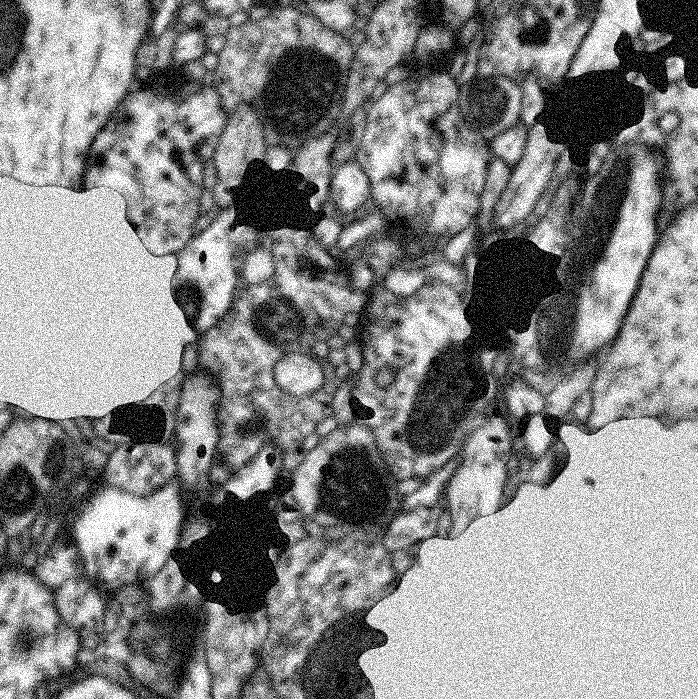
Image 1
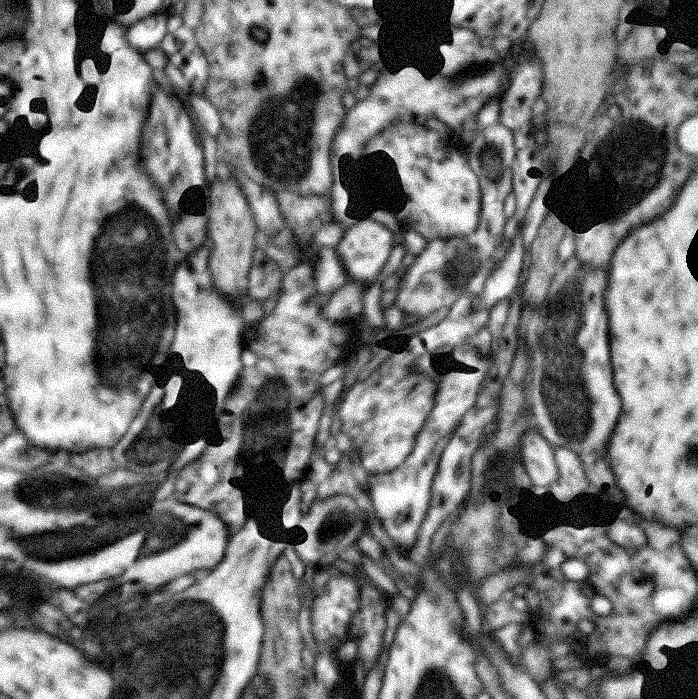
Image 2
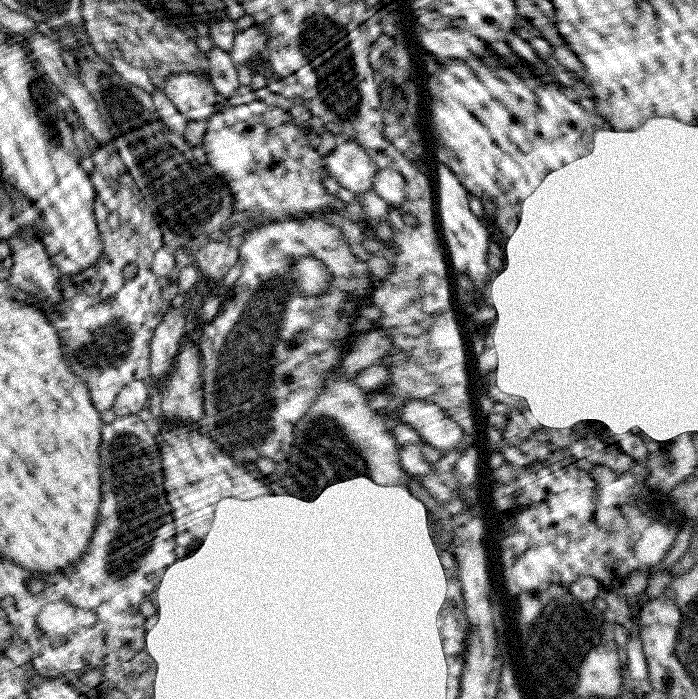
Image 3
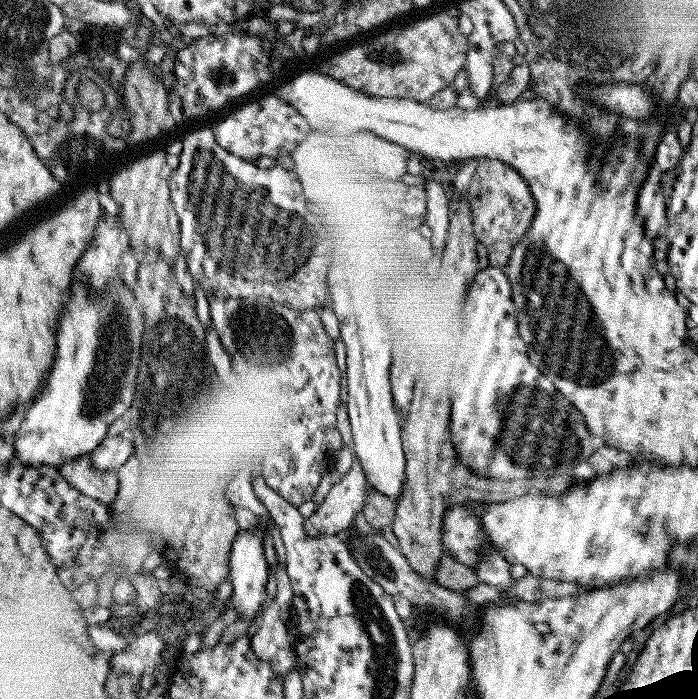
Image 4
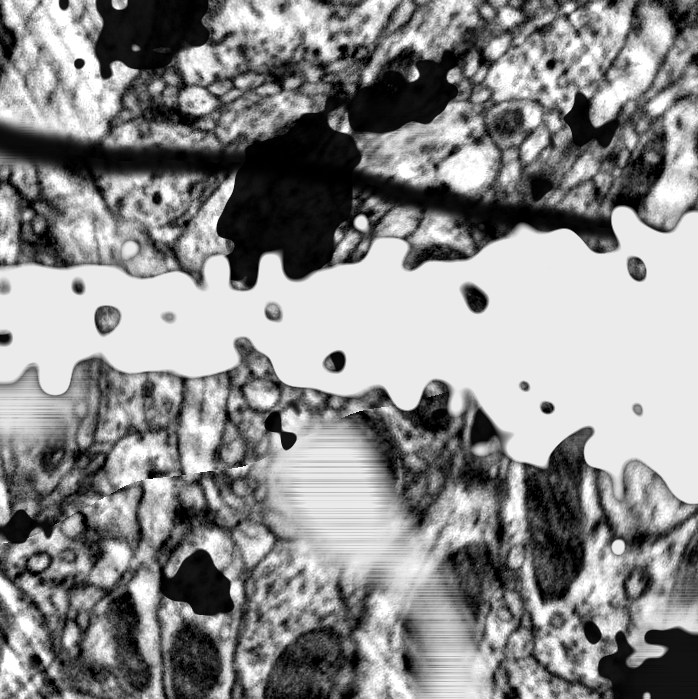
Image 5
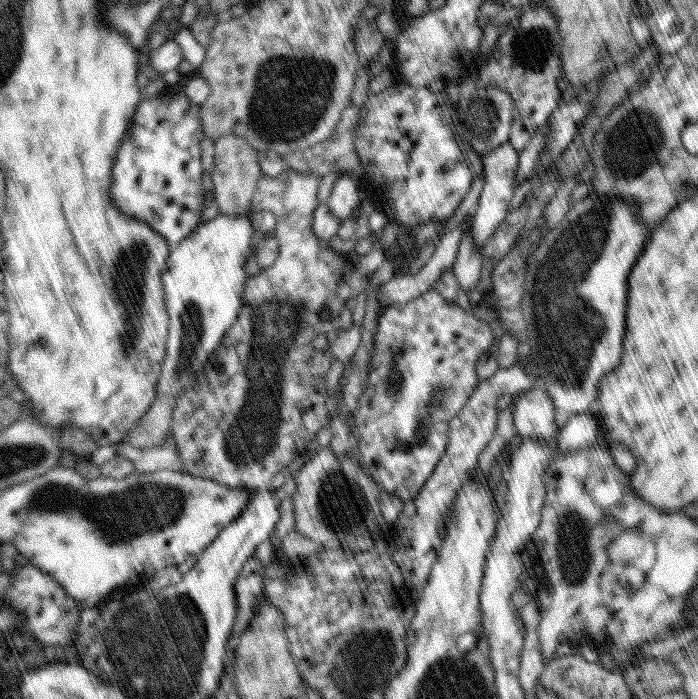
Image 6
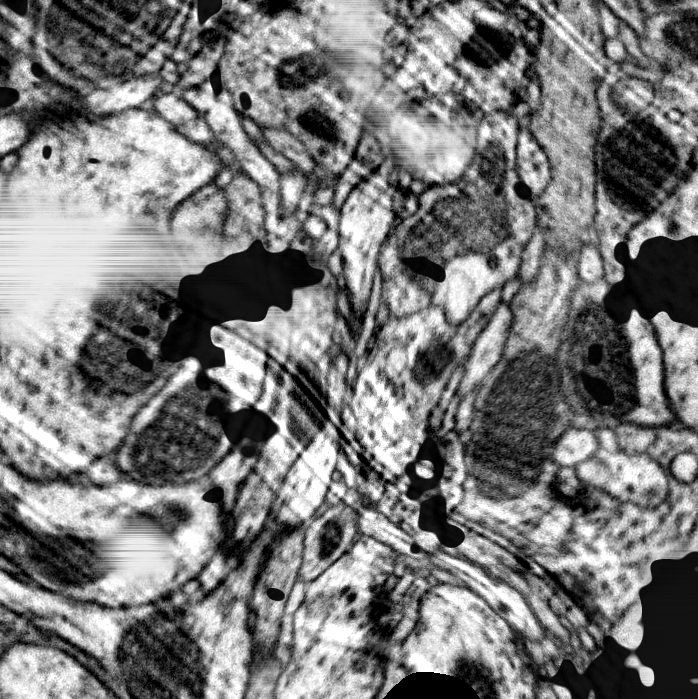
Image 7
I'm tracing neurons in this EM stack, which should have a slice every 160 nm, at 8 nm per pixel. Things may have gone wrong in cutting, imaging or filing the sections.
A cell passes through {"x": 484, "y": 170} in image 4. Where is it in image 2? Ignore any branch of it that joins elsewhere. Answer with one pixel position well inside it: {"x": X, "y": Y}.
{"x": 190, "y": 229}

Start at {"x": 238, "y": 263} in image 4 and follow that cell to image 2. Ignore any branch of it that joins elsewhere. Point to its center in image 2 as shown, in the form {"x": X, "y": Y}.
{"x": 445, "y": 269}

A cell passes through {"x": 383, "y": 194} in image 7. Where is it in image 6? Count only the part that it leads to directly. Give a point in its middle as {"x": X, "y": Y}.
{"x": 344, "y": 199}

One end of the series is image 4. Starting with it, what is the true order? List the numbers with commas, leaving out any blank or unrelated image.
4, 7, 2, 6, 1, 5, 3

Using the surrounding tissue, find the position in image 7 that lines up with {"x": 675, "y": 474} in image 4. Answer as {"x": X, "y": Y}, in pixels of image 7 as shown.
{"x": 45, "y": 508}

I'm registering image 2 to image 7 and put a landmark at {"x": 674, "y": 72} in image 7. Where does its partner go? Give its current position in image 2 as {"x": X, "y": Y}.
{"x": 674, "y": 66}

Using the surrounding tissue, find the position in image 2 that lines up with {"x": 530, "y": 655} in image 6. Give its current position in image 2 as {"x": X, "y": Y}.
{"x": 508, "y": 670}

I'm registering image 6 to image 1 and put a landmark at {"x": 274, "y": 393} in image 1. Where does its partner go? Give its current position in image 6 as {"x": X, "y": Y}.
{"x": 265, "y": 400}

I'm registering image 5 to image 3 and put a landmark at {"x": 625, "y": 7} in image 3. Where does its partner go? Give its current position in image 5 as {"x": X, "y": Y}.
{"x": 74, "y": 8}

